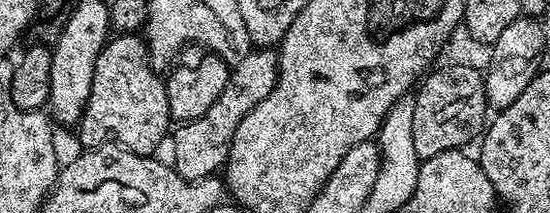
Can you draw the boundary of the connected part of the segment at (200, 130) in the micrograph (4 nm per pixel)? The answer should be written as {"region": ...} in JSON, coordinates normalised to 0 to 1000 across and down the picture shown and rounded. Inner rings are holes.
{"region":[[[460,230],[447,268],[440,268],[440,286],[425,300],[415,343],[411,418],[396,437],[396,474],[389,474],[389,493],[382,493],[367,549],[325,582],[311,638],[309,765],[327,826],[344,850],[375,840],[391,826],[405,789],[440,549],[447,549],[447,531],[455,531],[455,512],[462,512],[473,465],[482,465],[493,437],[507,338],[509,263],[495,230]]]}

